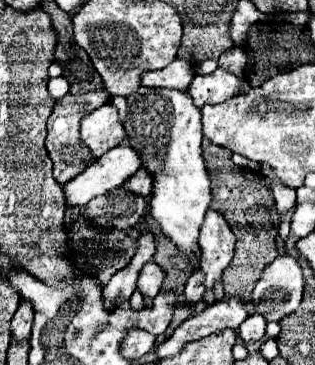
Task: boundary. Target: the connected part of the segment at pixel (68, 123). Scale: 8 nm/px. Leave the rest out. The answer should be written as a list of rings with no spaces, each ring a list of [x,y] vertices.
[[[105,89],[91,91],[91,93],[81,93],[81,95],[67,93],[65,97],[57,99],[57,103],[53,107],[53,113],[51,113],[49,121],[47,121],[47,141],[45,141],[45,147],[47,147],[49,157],[53,161],[53,177],[61,185],[65,185],[73,177],[77,177],[81,171],[85,171],[93,163],[91,153],[85,149],[85,145],[81,143],[81,137],[79,137],[79,121],[87,113],[91,113],[97,107],[105,105],[107,101],[109,101],[109,93]]]

